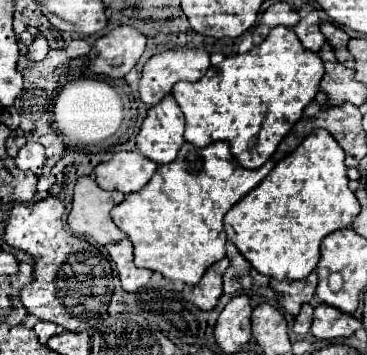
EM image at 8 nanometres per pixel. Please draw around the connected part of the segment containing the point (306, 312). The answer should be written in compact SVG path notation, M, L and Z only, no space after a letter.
M304 304L302 306L302 310L300 310L300 314L294 318L294 324L292 324L292 330L296 332L296 334L300 334L300 336L304 336L304 334L308 334L310 332L310 324L312 324L312 306L310 304Z

